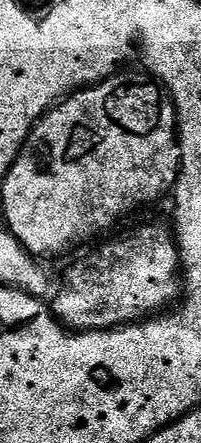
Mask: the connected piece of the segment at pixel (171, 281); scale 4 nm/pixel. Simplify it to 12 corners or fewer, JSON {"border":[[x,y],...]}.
{"border":[[175,232],[104,244],[53,296],[72,331],[109,331],[180,295]]}

